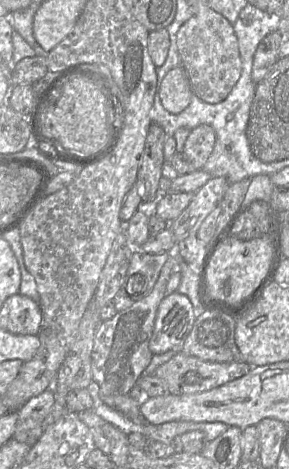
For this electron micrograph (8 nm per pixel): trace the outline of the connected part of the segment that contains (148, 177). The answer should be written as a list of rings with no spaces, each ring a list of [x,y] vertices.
[[[152,123],[148,129],[136,180],[138,194],[143,204],[157,202],[161,196],[158,186],[165,162],[163,154],[165,140],[164,129],[160,125]]]

